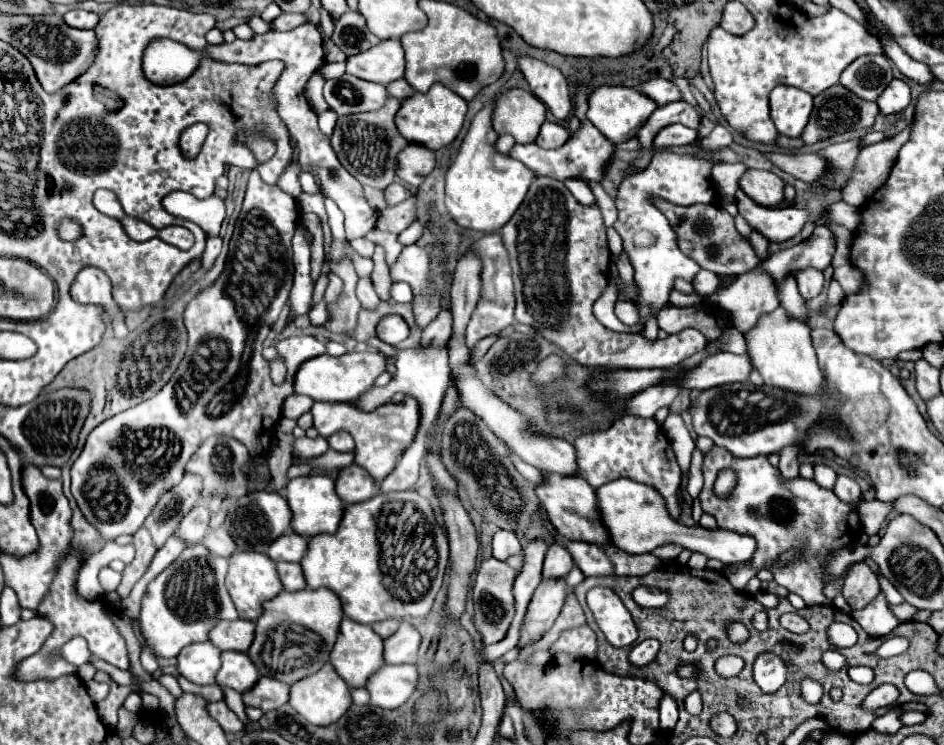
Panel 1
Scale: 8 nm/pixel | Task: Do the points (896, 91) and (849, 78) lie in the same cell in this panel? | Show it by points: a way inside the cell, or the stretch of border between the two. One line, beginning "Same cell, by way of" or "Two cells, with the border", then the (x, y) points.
Two cells, with the border (876, 101), (877, 98), (885, 91), (885, 88), (887, 88), (887, 86), (889, 86), (889, 84), (894, 79)

